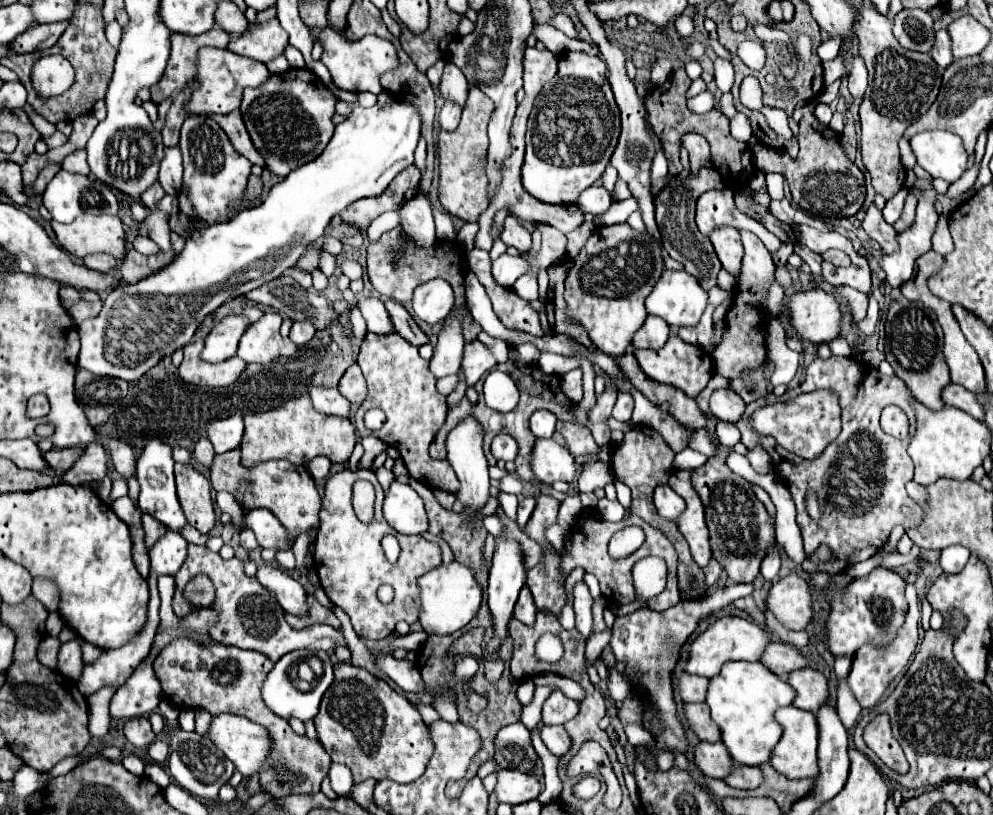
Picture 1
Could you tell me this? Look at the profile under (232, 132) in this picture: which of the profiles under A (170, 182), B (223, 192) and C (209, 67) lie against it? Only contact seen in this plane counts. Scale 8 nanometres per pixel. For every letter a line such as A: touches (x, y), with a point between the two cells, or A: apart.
A: apart
B: touches (230, 140)
C: touches (222, 113)

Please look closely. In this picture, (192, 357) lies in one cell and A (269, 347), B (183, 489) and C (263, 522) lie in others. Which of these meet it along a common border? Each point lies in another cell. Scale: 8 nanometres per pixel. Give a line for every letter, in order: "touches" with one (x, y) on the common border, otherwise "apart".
A: touches (241, 359)
B: apart
C: apart

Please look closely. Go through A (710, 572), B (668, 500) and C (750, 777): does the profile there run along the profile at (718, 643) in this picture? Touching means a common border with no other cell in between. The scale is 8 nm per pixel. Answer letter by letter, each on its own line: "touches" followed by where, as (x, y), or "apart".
A: apart
B: apart
C: apart

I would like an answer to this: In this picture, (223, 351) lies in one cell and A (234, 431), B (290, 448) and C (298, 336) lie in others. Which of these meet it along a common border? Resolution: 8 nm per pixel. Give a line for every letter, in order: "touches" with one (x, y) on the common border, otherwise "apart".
A: apart
B: apart
C: apart

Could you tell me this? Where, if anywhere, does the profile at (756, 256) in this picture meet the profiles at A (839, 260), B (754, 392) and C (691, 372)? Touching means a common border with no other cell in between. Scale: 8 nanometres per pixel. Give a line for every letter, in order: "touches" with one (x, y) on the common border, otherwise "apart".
A: apart
B: touches (745, 370)
C: touches (713, 363)

